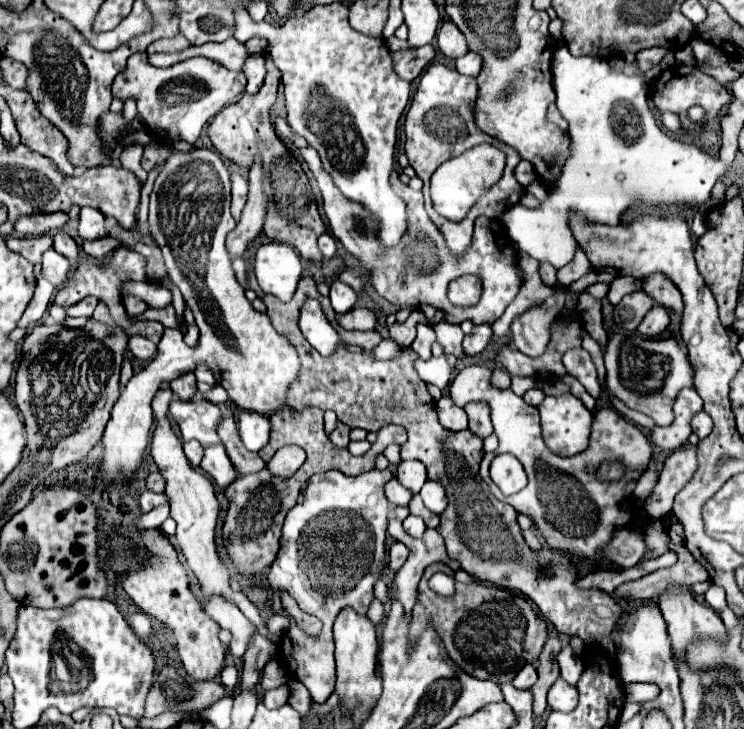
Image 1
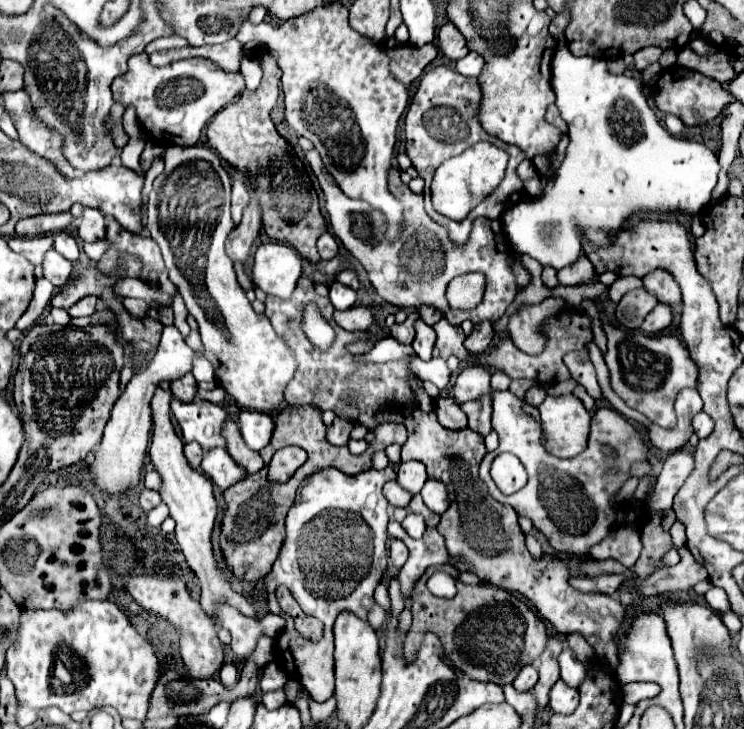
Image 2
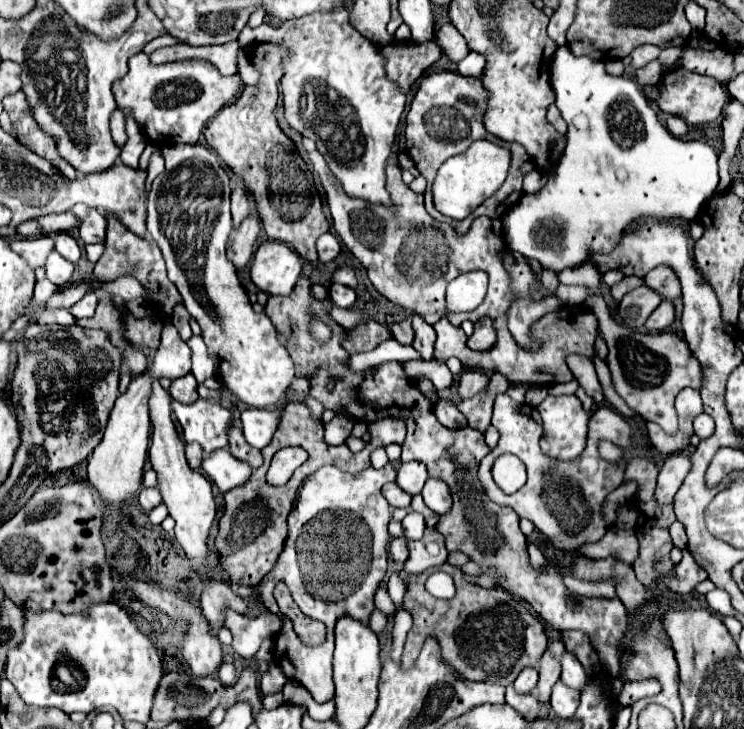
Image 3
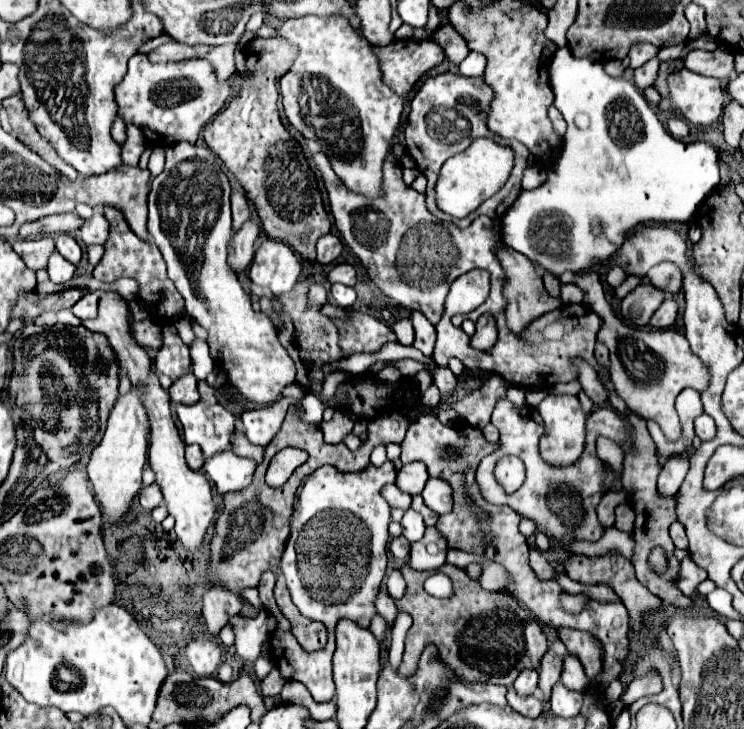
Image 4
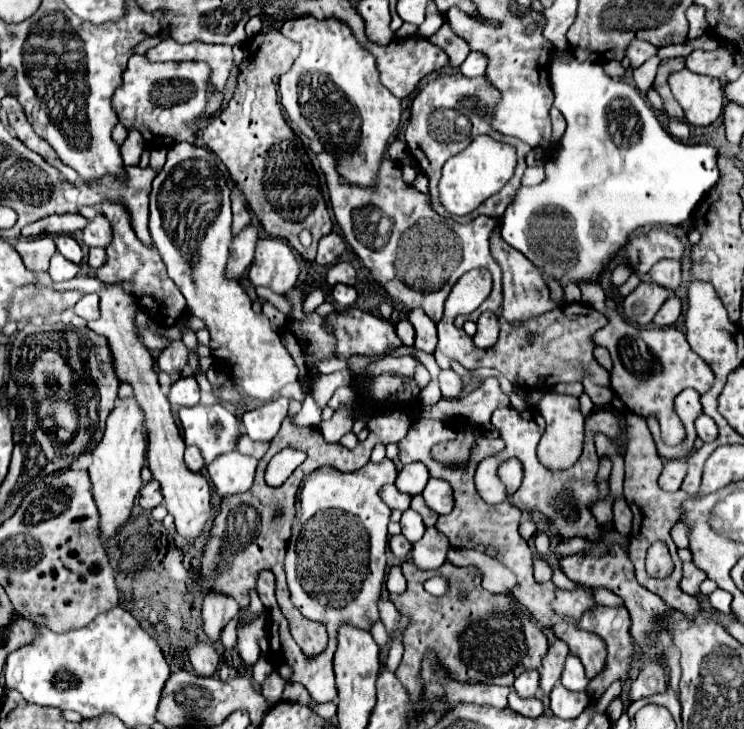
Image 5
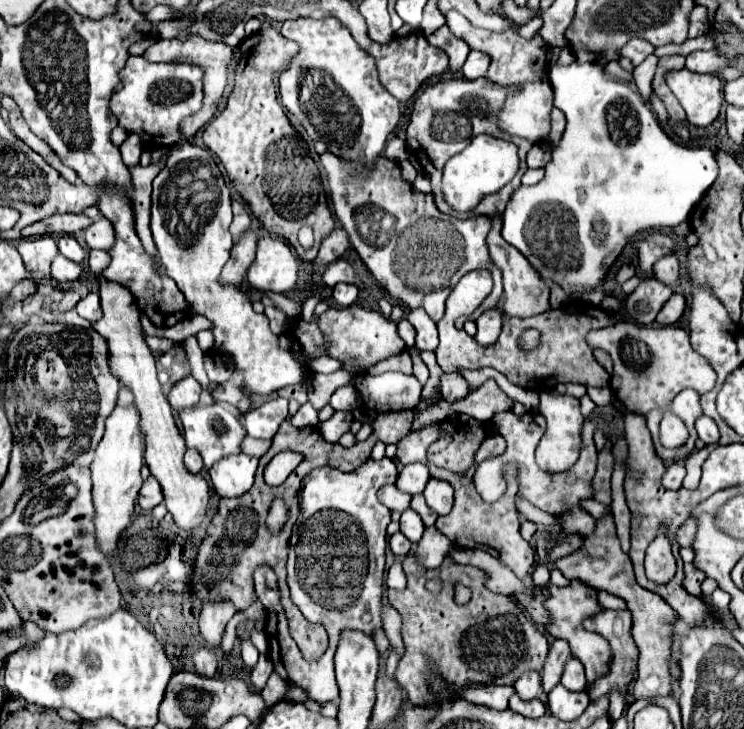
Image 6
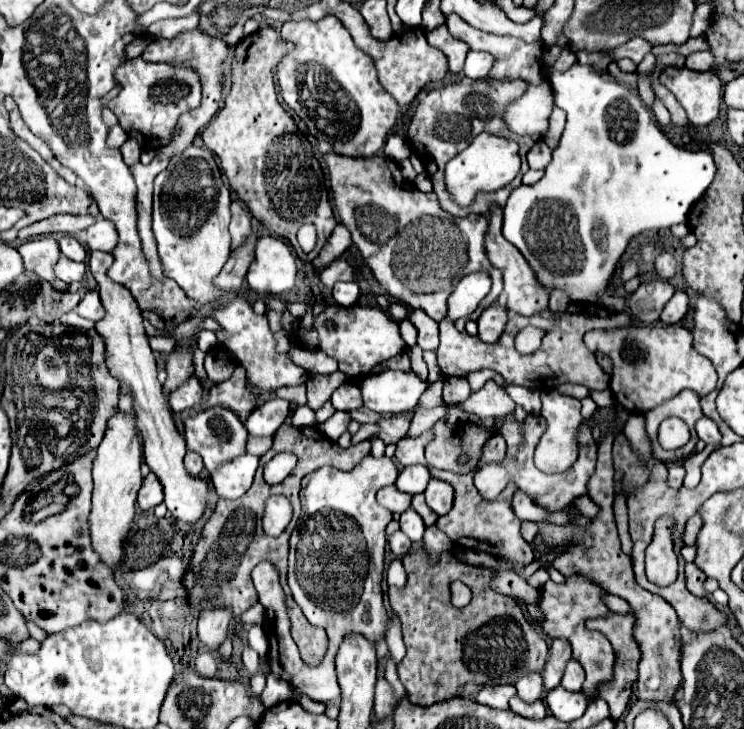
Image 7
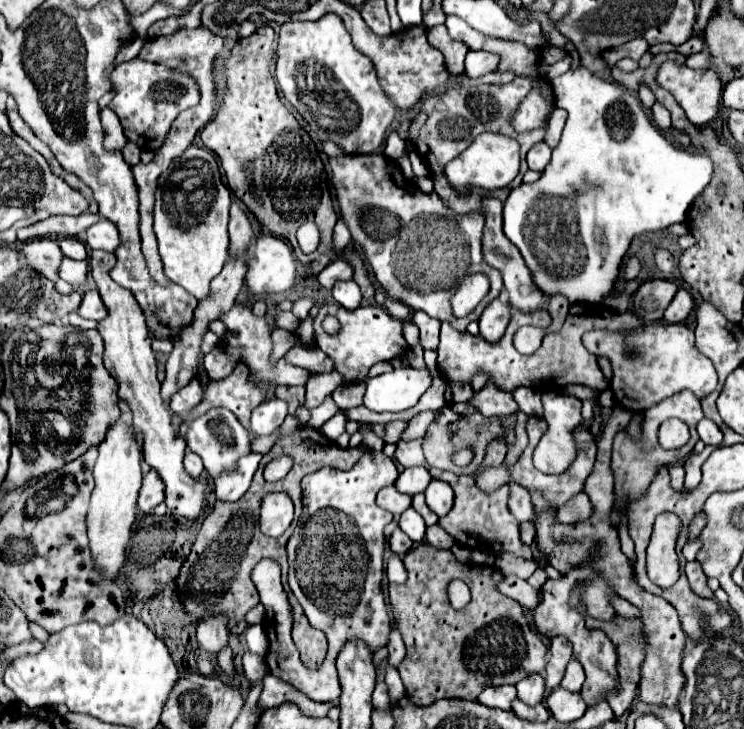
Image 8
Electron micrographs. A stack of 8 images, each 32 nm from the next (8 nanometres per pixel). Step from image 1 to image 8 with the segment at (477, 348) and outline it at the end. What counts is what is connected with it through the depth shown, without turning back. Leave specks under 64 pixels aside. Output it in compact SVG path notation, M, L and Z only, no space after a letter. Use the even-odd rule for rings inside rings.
M496 298L480 316L478 324L480 324L480 336L488 342L496 342L504 336L504 330L508 326L510 320L510 306Z

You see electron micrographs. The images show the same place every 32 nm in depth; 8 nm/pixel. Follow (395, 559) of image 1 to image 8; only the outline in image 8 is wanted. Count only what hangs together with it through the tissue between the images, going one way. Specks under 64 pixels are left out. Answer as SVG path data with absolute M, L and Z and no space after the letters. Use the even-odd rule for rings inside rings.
M400 528L394 530L394 534L390 536L388 544L390 544L390 550L392 550L396 556L404 556L404 554L414 546L414 542L412 542Z

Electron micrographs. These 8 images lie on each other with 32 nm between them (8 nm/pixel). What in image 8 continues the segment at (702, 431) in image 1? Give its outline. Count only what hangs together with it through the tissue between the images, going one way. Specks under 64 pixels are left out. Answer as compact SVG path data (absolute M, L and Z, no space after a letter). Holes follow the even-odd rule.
M702 418L702 420L698 422L696 430L698 430L698 434L700 434L700 440L702 440L704 444L720 446L720 442L722 442L722 432L720 432L720 428L718 428L718 426L716 426L712 420L708 420L708 418Z

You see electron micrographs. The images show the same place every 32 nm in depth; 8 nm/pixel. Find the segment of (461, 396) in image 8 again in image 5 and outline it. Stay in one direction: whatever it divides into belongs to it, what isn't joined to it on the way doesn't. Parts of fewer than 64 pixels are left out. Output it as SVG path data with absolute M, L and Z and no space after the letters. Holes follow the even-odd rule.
M440 370L438 374L438 382L440 382L440 390L444 398L456 398L460 394L462 388L462 380L458 374L454 374L452 370Z

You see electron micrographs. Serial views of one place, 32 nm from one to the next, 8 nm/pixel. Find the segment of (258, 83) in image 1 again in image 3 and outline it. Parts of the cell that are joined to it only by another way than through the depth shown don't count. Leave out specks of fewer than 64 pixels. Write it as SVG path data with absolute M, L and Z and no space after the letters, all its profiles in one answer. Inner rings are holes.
M240 54L240 60L238 60L238 74L246 82L246 86L256 86L260 80L258 68L252 62L248 62L248 58L244 54Z

